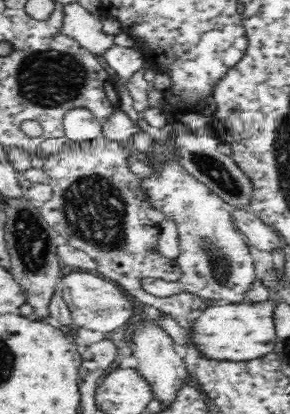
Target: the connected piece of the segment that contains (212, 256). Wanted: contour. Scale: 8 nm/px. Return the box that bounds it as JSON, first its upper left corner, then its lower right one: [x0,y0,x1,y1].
[138,159,256,303]

